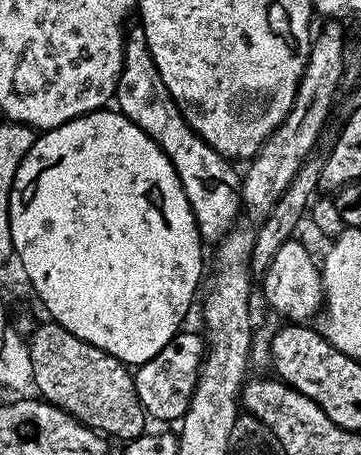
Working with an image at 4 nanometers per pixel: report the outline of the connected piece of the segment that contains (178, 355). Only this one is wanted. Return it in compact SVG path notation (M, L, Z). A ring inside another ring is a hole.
M180 330L178 335L171 338L169 345L165 345L165 349L157 353L157 357L138 364L134 372L137 397L141 397L141 405L152 420L179 421L189 409L189 401L195 392L205 358L205 339L202 334L194 335L193 332L187 330Z

